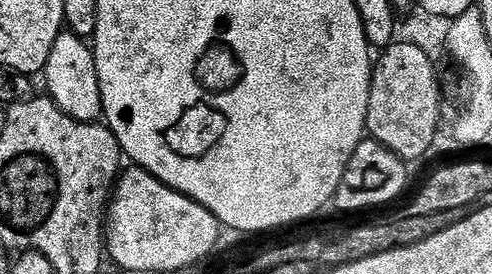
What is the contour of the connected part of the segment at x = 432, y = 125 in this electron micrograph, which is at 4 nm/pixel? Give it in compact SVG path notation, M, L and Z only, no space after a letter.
M394 41L393 45L386 46L380 51L381 59L376 59L373 68L373 79L371 80L371 92L369 93L369 103L367 104L367 120L365 121L365 129L368 137L372 141L383 144L391 153L397 154L406 163L412 164L416 158L421 158L433 146L433 141L437 138L437 125L441 122L441 82L437 79L437 66L432 62L434 60L431 54L422 48L417 48L413 44L403 43L401 41Z

